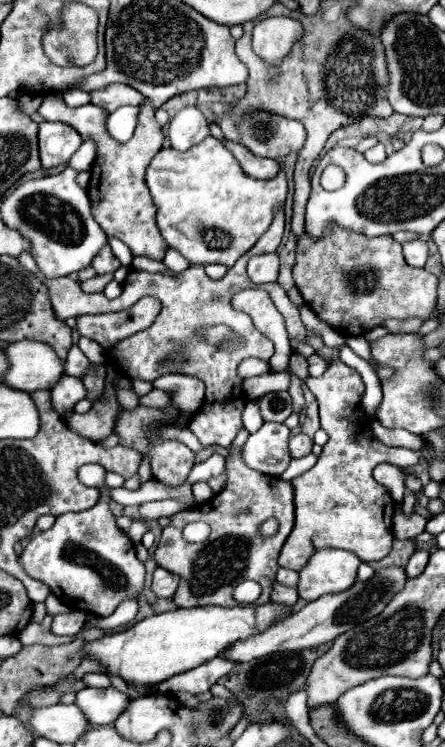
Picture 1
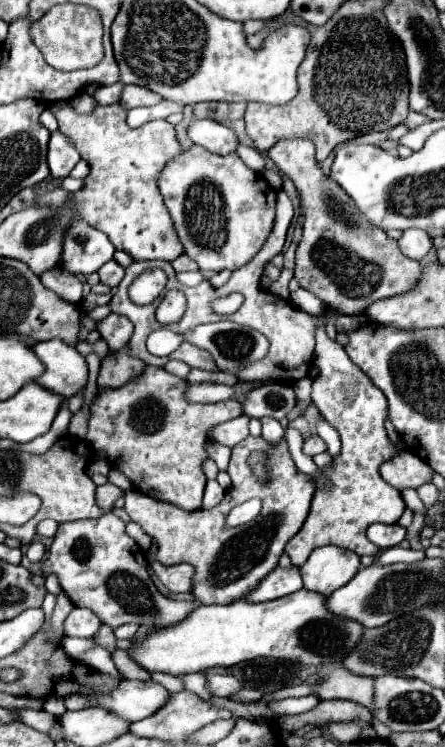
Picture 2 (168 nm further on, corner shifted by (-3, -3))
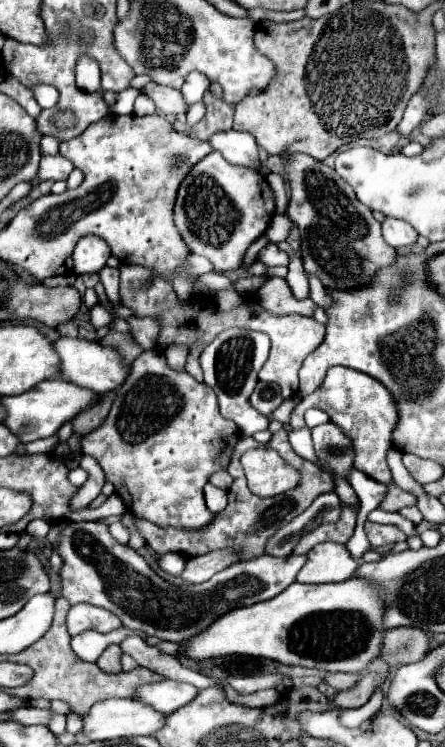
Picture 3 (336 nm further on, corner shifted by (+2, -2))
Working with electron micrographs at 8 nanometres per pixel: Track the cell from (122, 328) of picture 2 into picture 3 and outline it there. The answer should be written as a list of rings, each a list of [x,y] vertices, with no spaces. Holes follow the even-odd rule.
[[[130,317],[126,321],[130,325],[132,337],[140,343],[140,347],[142,349],[154,349],[154,335],[158,335],[158,325],[154,323],[154,319]]]

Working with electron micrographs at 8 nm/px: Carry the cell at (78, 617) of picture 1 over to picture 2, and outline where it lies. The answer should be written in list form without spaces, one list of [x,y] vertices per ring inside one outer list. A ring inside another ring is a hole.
[[[73,608],[73,612],[65,620],[65,636],[77,636],[77,638],[91,638],[101,628],[99,616],[87,608]]]

